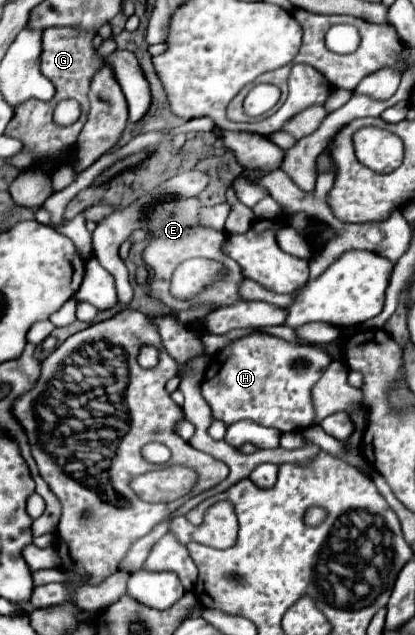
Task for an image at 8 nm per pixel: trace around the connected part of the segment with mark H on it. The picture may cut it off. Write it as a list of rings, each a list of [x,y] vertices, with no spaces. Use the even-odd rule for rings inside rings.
[[[255,331],[231,341],[227,347],[223,347],[221,351],[209,357],[209,365],[205,369],[205,377],[201,383],[201,393],[213,411],[213,419],[223,421],[227,427],[237,421],[249,419],[263,427],[273,427],[273,429],[281,427],[279,429],[281,433],[299,431],[309,427],[315,417],[315,411],[311,405],[311,387],[321,377],[321,373],[327,369],[329,363],[331,363],[331,357],[321,349],[291,345],[281,337],[269,335],[265,331]]]

